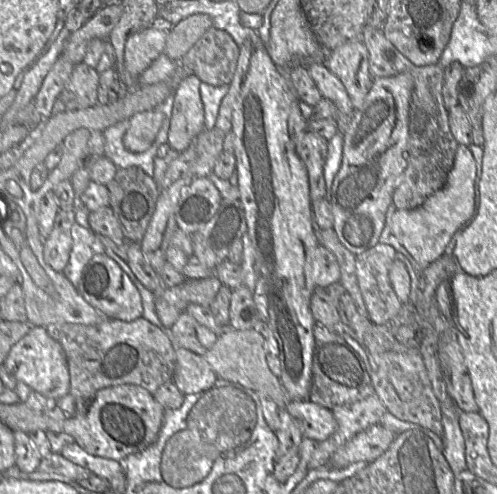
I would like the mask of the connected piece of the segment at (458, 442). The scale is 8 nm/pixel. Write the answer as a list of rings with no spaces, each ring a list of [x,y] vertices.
[[[452,398],[451,400],[455,408],[454,421],[449,421],[447,418],[444,419],[442,423],[444,432],[441,438],[444,442],[442,453],[449,463],[452,471],[456,475],[459,472],[467,469],[467,467],[464,456],[464,438],[459,425],[460,411]]]

